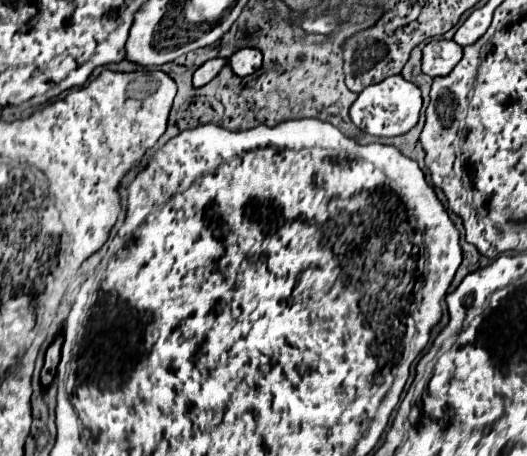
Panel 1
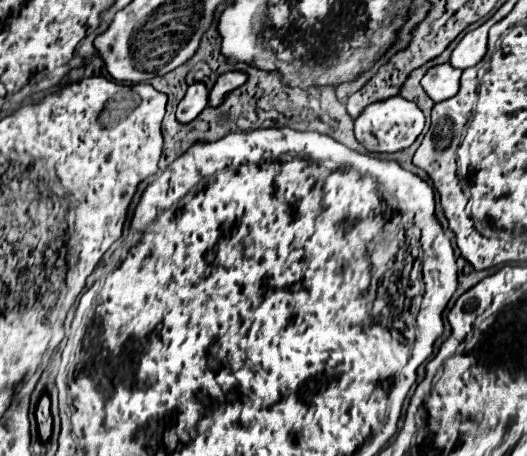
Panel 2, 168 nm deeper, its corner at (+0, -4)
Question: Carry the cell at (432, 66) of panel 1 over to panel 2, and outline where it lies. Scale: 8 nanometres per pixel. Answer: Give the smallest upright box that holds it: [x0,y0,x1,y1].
[422,64,460,104]

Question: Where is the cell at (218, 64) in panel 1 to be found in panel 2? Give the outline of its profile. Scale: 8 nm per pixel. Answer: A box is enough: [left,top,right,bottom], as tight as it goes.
[176,82,208,124]

